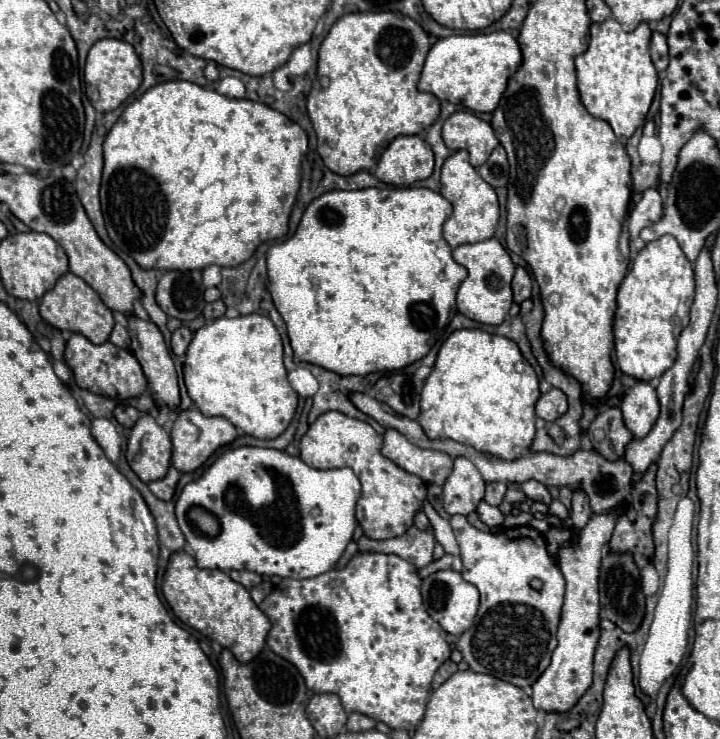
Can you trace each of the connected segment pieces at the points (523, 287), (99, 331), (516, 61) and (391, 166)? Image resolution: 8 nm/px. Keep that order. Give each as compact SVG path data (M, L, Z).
M522 267L516 269L516 275L512 279L512 293L514 293L514 303L518 303L518 305L522 301L526 301L532 293L532 281L530 281L528 273Z
M66 273L64 277L58 279L56 287L50 289L42 301L40 301L40 315L46 323L50 323L56 329L68 329L72 333L80 333L92 343L106 343L112 327L114 327L114 317L112 311L102 303L98 293L80 277Z
M508 31L444 37L438 39L436 45L430 49L418 89L436 95L440 101L450 101L476 113L492 113L498 107L510 75L518 71L520 63L520 45Z
M420 135L396 137L382 153L376 177L388 185L406 187L414 181L428 179L434 169L434 153Z

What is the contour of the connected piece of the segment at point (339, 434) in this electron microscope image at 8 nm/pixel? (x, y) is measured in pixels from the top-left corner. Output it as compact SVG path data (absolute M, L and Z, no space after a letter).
M340 411L322 413L300 439L300 459L314 469L350 467L360 483L362 493L356 505L356 519L370 539L392 539L404 535L414 525L414 515L422 511L426 499L426 483L412 473L406 473L382 453L382 435L378 435L368 423L346 417Z

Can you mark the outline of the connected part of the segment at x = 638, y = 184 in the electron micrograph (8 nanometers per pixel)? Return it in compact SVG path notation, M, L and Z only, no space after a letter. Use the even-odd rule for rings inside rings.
M658 163L640 165L632 173L632 183L634 183L634 191L646 191L650 187L658 187L660 185L660 165Z

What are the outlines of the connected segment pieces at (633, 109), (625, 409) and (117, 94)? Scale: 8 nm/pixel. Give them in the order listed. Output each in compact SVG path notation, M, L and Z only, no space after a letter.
M616 19L592 23L588 51L576 57L582 105L592 117L608 121L618 137L630 137L644 123L658 87L658 75L648 51L650 35L648 23L640 23L632 33L626 33Z
M638 381L634 387L624 391L620 409L624 413L626 427L636 439L642 439L650 433L660 415L660 401L650 383Z
M100 39L92 45L84 69L86 95L92 107L100 113L120 107L142 83L142 63L134 47L120 39Z

